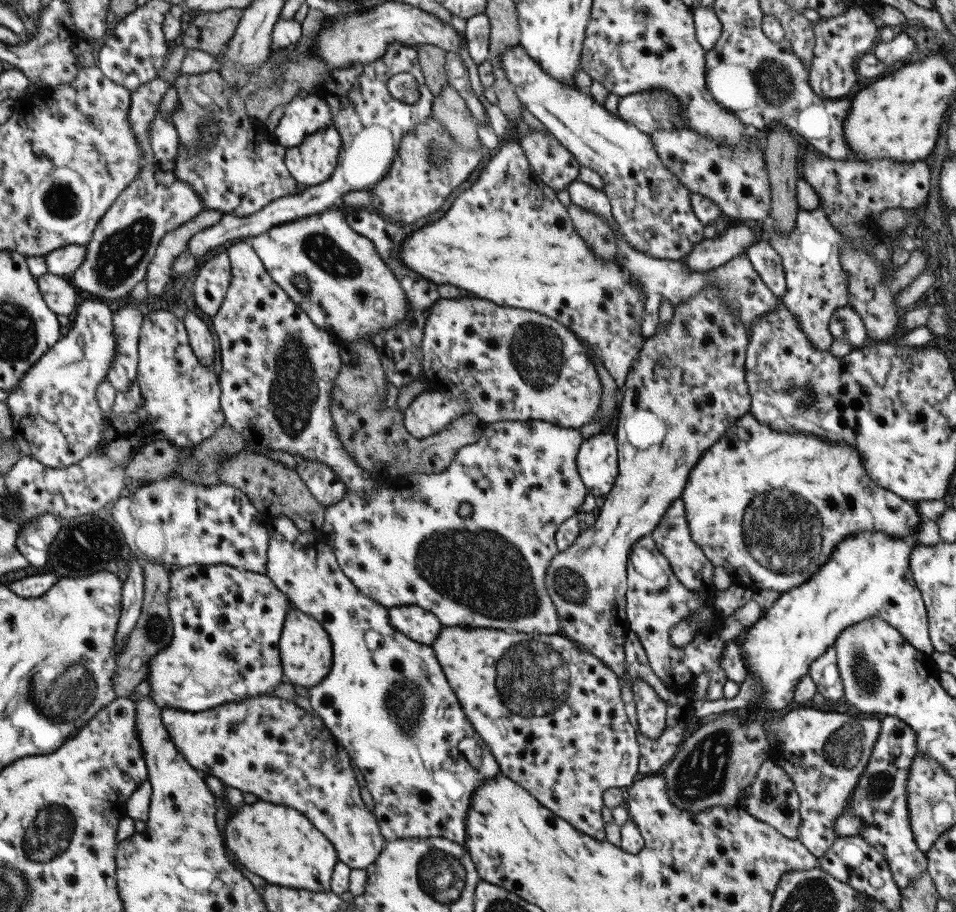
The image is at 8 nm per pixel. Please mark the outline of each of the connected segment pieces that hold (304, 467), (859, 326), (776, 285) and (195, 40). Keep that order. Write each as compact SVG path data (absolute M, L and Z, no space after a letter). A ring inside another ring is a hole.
M295 458L295 461L295 472L301 477L308 492L323 507L331 506L344 498L346 489L343 482L337 478L337 474L331 472L329 466L307 458Z
M848 305L836 308L829 319L829 335L851 343L851 350L863 347L867 332L863 320Z
M755 241L745 255L759 279L779 298L785 292L785 277L777 251L767 241Z
M237 8L220 12L193 13L183 30L181 44L186 49L201 50L211 55L223 51L235 32L241 14L242 10Z

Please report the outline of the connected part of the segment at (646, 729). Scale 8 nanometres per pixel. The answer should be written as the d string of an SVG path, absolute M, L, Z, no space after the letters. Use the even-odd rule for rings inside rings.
M641 678L631 679L631 692L639 731L647 738L657 738L665 726L665 703L659 700L653 687Z

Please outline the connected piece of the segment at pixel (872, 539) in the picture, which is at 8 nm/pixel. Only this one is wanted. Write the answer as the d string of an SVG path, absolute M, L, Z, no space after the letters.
M921 519L917 522L917 526L913 526L915 527L913 534L911 534L911 536L905 536L905 538L891 538L891 536L885 536L885 534L881 534L881 532L875 532L875 530L865 530L865 532L857 532L857 534L853 534L853 536L847 536L845 540L841 540L841 542L833 548L833 552L829 554L829 558L825 560L824 564L819 566L819 570L817 570L811 578L805 580L805 582L801 582L801 584L795 586L795 588L787 590L787 592L779 593L773 604L762 611L761 616L755 623L749 625L740 636L741 645L739 645L739 650L741 650L741 658L743 658L741 659L741 662L743 662L743 668L745 668L746 674L753 674L753 678L757 678L757 682L761 682L761 697L755 701L751 701L751 703L746 706L746 720L755 720L755 716L760 714L760 712L763 712L763 714L778 714L779 716L779 712L785 710L785 707L793 702L793 688L795 688L795 684L797 684L797 680L801 678L801 675L807 674L807 666L809 666L817 656L821 656L821 654L825 652L825 649L829 648L829 646L834 643L834 640L837 639L841 630L845 630L849 625L861 622L867 617L877 615L877 617L885 619L885 621L887 621L892 628L895 628L895 630L901 634L901 637L911 646L915 647L917 651L927 653L928 655L931 654L931 651L933 650L928 638L925 607L922 598L920 597L920 592L917 590L909 570L909 551L913 549L913 545L917 545L919 523L921 523Z

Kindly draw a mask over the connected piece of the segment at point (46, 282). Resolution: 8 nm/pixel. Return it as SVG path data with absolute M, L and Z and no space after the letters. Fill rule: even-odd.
M45 273L36 277L37 288L47 308L53 314L72 317L74 309L82 297L74 285L64 276Z

